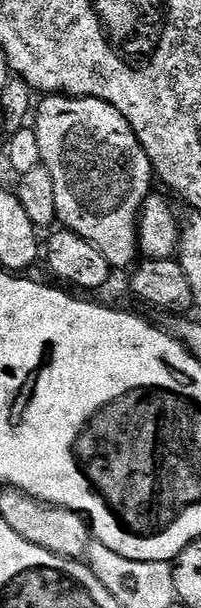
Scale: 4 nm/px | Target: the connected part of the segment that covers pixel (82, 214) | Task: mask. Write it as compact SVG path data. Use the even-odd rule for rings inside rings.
M52 94L43 97L36 106L38 123L33 123L36 140L40 140L42 165L52 172L52 185L56 187L56 212L58 222L65 229L84 236L108 260L115 270L129 271L139 261L138 216L146 197L151 194L150 178L152 171L150 161L128 120L104 100L95 98L71 98L65 94Z

